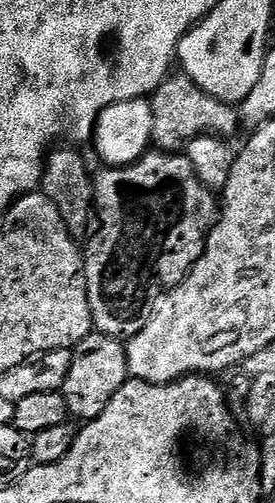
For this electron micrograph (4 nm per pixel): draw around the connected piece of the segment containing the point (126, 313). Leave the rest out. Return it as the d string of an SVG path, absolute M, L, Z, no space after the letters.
M149 151L135 163L105 167L100 171L98 177L96 174L92 178L95 228L88 234L89 246L83 249L87 299L96 332L128 339L147 327L153 304L175 288L203 255L207 221L205 225L201 208L208 203L211 193L199 183L191 163L180 152Z

